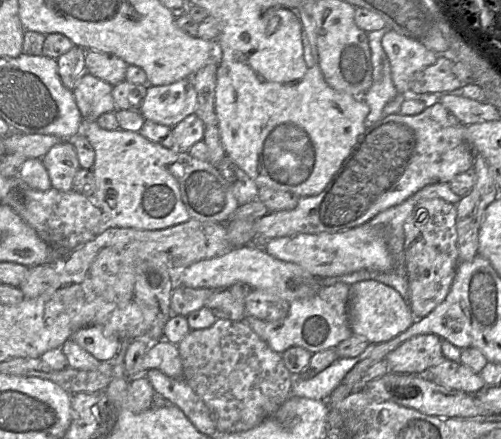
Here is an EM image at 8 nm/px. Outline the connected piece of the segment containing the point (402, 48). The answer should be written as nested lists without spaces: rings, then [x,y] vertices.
[[[394,30],[383,36],[381,44],[390,62],[393,84],[398,93],[405,95],[409,95],[412,76],[433,65],[438,58],[438,54],[421,43]]]

